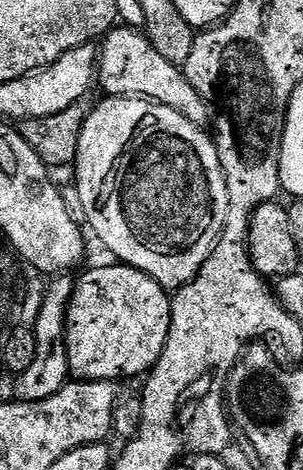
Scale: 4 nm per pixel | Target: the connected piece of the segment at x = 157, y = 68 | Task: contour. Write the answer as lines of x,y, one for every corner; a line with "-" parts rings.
118,25
100,40
96,82
105,90
106,96
150,99
152,103
161,103
167,109
175,109
175,113
187,117
191,125
202,129
210,126
209,100
197,92
182,68
171,65
171,61
156,51
155,45
151,45
151,41
140,30

